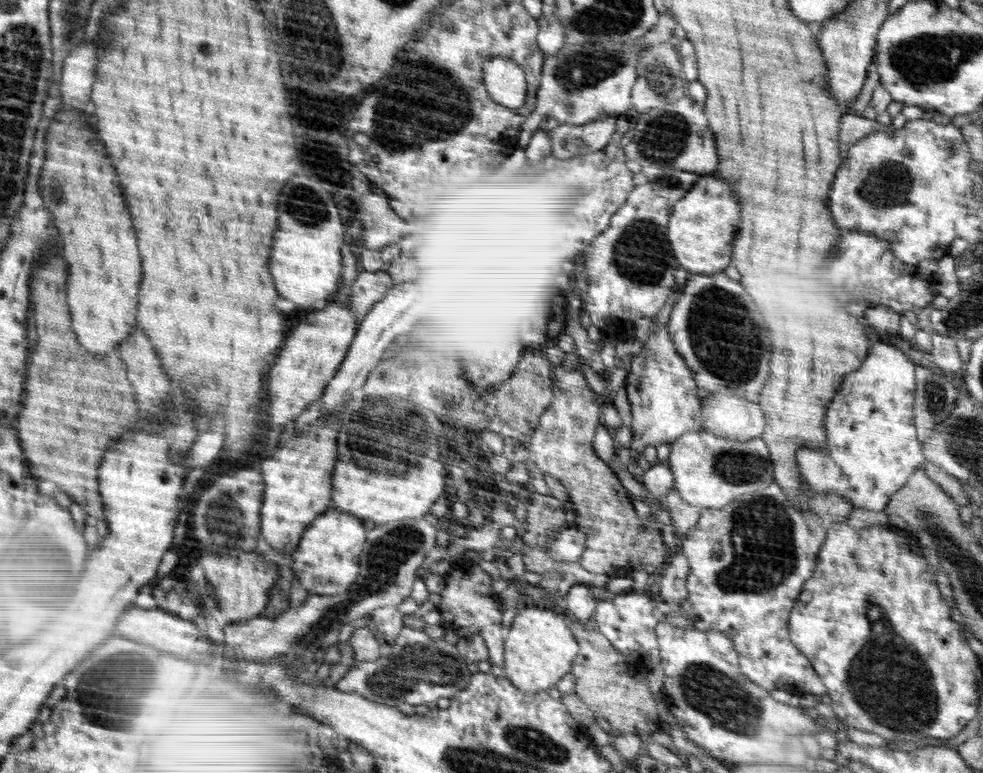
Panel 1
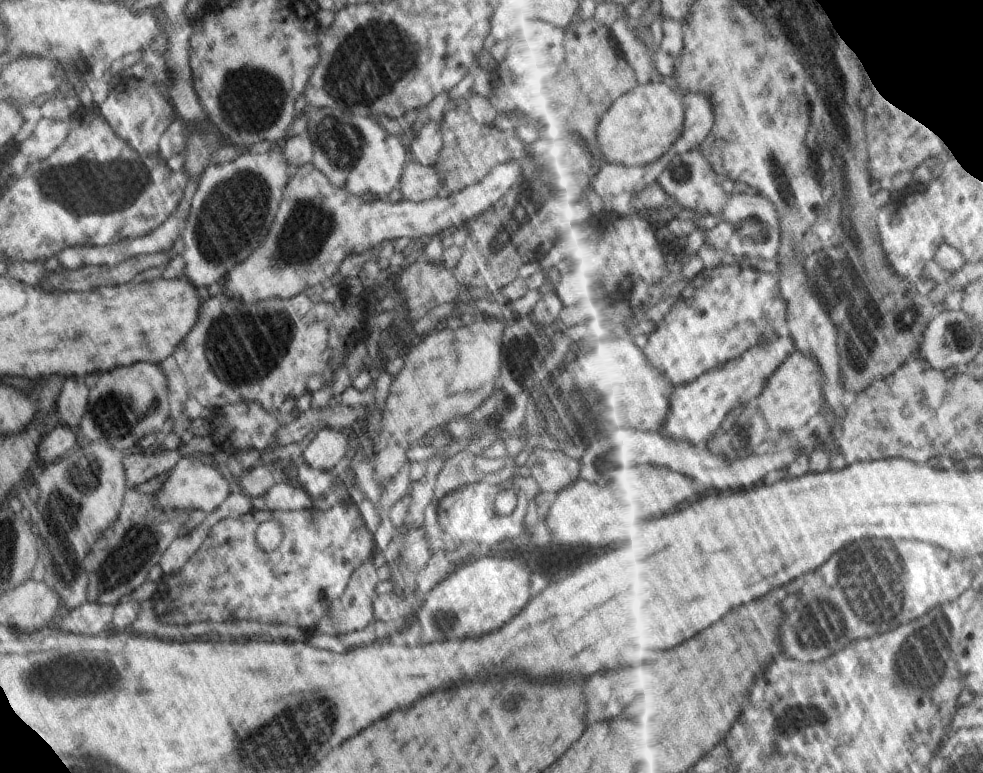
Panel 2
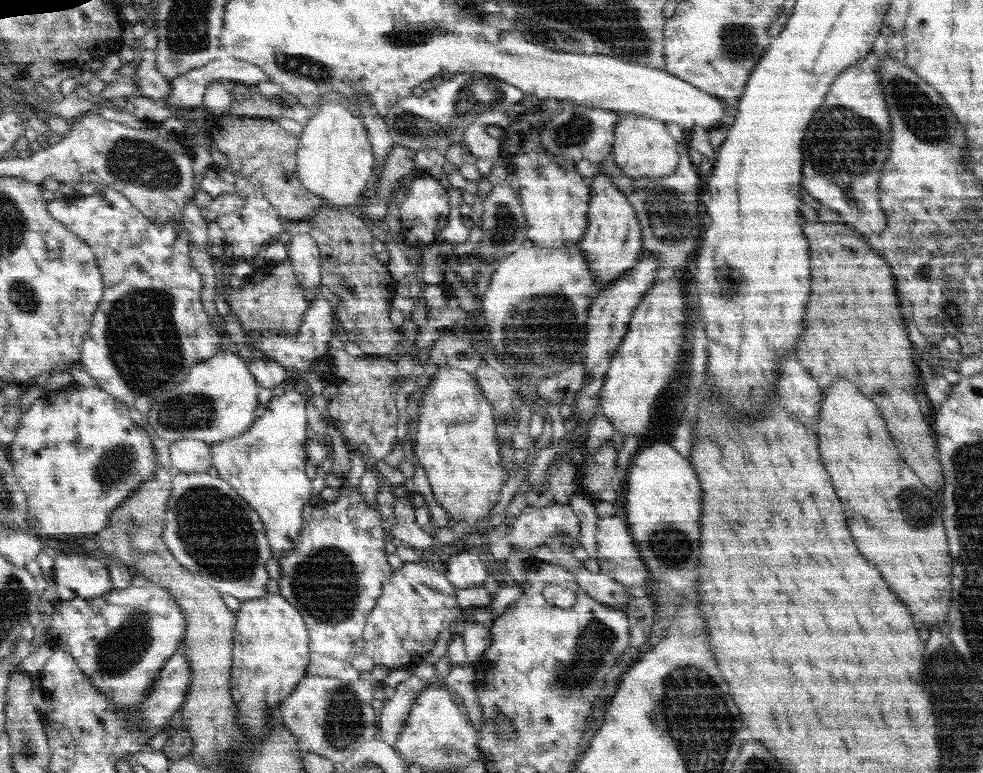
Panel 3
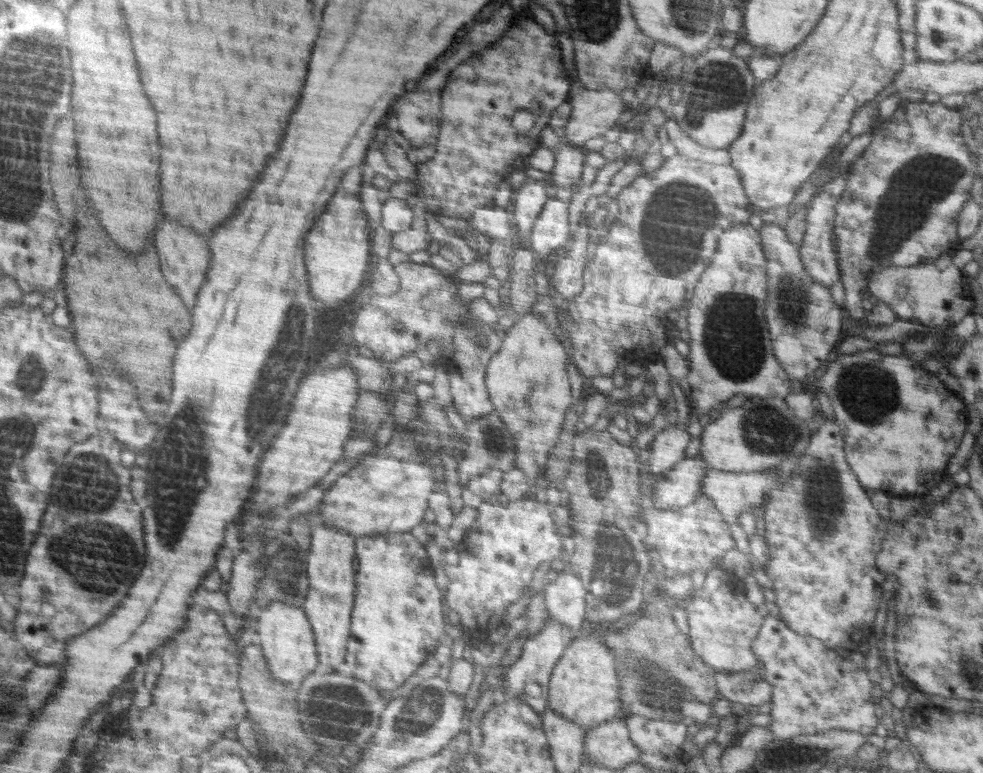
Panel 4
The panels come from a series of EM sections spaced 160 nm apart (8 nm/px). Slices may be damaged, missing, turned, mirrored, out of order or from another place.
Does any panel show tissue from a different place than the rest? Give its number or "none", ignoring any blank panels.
none

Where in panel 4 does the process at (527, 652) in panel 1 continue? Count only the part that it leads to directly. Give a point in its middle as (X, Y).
(586, 686)

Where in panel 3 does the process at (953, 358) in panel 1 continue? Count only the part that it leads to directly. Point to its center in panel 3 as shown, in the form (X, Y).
(19, 548)

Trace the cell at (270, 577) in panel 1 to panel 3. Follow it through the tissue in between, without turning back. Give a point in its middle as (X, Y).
(641, 147)

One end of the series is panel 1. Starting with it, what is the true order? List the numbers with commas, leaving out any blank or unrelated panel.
1, 3, 2, 4

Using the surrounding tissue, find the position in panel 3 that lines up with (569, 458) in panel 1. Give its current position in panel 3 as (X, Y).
(350, 384)

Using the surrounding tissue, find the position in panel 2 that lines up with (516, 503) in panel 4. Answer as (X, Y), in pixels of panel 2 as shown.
(569, 299)

